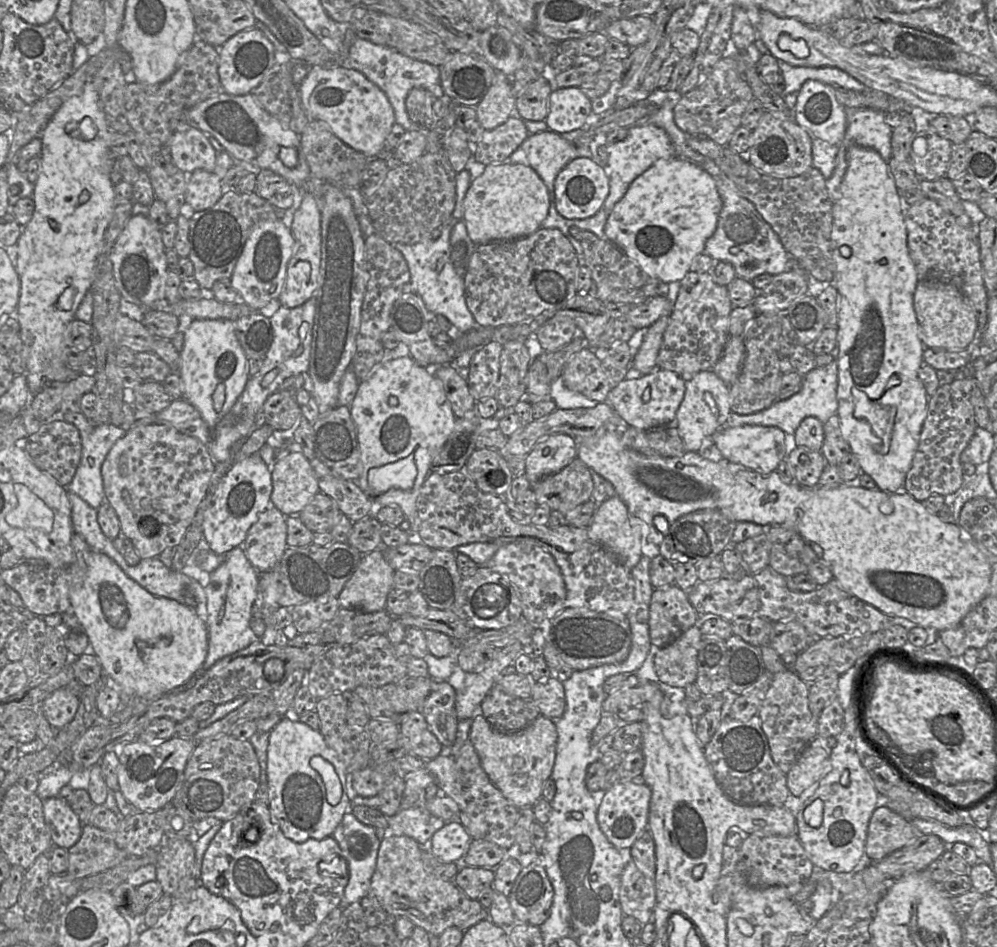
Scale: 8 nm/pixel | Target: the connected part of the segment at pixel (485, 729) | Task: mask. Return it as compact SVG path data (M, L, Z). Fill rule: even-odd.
M476 713L469 740L490 781L516 808L533 807L542 798L544 783L551 777L555 761L557 732L552 719L539 715L524 729L506 734L494 730L480 713Z

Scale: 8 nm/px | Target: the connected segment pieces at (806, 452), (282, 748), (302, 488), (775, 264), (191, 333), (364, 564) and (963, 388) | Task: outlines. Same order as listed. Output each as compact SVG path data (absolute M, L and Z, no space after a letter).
M796 446L788 454L793 483L806 487L816 487L826 466L826 461L818 450L805 446Z
M284 716L270 731L267 749L268 808L272 822L296 843L332 836L344 815L351 811L347 774L320 731Z
M301 451L279 457L271 470L271 505L285 516L299 515L319 491L310 461Z
M704 161L698 165L714 178L722 200L717 227L706 242L705 252L714 260L730 263L736 277L750 282L761 274L774 276L791 269L799 269L794 264L795 260L784 249L777 234L761 217L755 206L741 194L735 183L713 161Z
M194 319L184 334L177 369L183 384L182 398L200 413L212 429L234 405L248 380L247 358L235 334L234 322L228 319Z
M379 548L361 556L357 569L345 584L338 597L338 604L343 609L358 609L373 613L385 609L387 595L392 589L395 571L384 557L384 549Z
M958 376L951 381L943 381L936 392L928 398L927 415L921 430L919 445L905 478L907 492L917 501L924 502L933 494L943 497L954 494L962 484L964 471L960 456L977 427L970 401L974 385L976 381L972 376Z

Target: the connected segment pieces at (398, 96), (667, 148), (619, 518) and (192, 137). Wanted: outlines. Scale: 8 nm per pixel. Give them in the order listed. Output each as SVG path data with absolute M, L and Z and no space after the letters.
M355 37L343 66L361 72L385 93L393 107L395 123L401 125L405 131L419 128L413 123L406 109L407 95L412 88L428 90L434 95L435 102L444 94L440 82L440 67L412 59L390 47L374 44L359 37Z
M645 119L629 127L628 134L624 140L610 144L608 147L608 156L607 165L610 168L611 176L609 194L604 203L607 217L638 176L659 159L674 158L675 152L667 133Z
M616 494L597 506L588 527L588 536L593 542L613 553L631 571L642 556L642 526L643 521L632 515L626 504Z
M193 125L173 132L171 155L174 164L187 175L198 169L214 172L216 168L214 147L208 136Z

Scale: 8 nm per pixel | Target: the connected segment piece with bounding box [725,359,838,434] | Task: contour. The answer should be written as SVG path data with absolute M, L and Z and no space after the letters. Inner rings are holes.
M834 359L825 366L811 369L810 372L803 377L801 388L796 394L785 400L777 400L770 407L754 414L740 415L731 412L725 426L737 427L747 424L773 426L781 429L785 434L795 434L801 421L806 417L816 417L825 424L831 416L837 414L837 386L838 363L837 360Z

